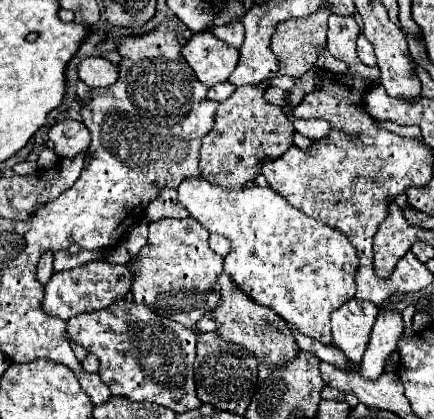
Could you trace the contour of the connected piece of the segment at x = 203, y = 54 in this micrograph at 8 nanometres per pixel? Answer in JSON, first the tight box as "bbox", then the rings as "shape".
{"bbox":[182,32,238,88],"shape":[[[212,32],[192,34],[182,48],[182,56],[196,78],[208,88],[226,82],[238,64],[238,50],[216,38]]]}

